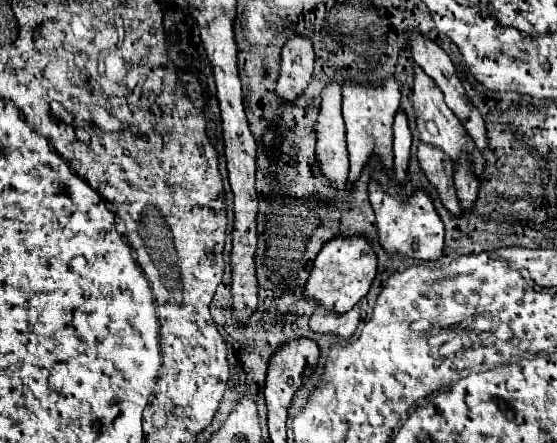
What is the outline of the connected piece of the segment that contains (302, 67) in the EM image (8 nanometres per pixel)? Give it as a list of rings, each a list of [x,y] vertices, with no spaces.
[[[293,37],[281,53],[281,75],[277,81],[277,95],[293,101],[301,95],[313,75],[313,45],[307,39]]]

